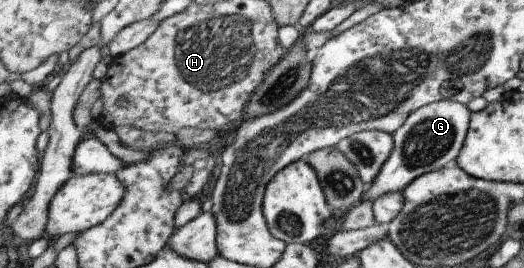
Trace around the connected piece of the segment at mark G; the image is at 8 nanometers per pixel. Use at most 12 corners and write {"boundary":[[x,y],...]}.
{"boundary":[[455,100],[412,113],[367,187],[374,203],[456,161],[472,111]]}

